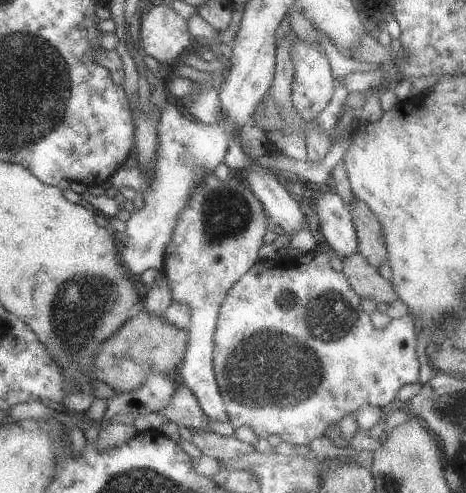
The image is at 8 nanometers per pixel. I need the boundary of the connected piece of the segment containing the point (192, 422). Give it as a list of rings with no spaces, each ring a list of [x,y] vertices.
[[[186,385],[175,389],[168,406],[159,413],[180,427],[199,432],[209,430],[207,416],[202,412],[194,393]]]

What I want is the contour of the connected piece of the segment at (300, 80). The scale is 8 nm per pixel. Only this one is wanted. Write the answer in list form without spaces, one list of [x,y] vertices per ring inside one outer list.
[[[297,36],[292,54],[294,74],[291,82],[290,102],[295,108],[295,113],[301,118],[301,121],[306,124],[308,121],[316,119],[318,114],[320,114],[330,102],[335,89],[335,78],[332,77],[328,59],[320,44],[309,45]]]

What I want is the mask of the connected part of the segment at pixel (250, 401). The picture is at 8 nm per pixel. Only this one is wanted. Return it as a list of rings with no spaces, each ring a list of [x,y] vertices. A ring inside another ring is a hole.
[[[316,249],[305,255],[296,255],[293,258],[257,260],[254,266],[240,277],[240,280],[230,288],[220,305],[216,328],[213,332],[213,367],[215,370],[220,396],[224,401],[229,421],[237,429],[240,426],[250,426],[259,438],[267,438],[270,434],[278,434],[283,441],[298,445],[308,445],[316,437],[325,434],[331,424],[339,423],[350,412],[356,413],[363,404],[378,406],[384,410],[394,404],[394,398],[405,384],[418,382],[420,362],[416,355],[416,343],[419,334],[416,334],[414,316],[406,313],[402,317],[391,319],[383,328],[377,329],[367,312],[361,307],[361,296],[350,286],[346,275],[337,272],[330,265],[330,252]]]

